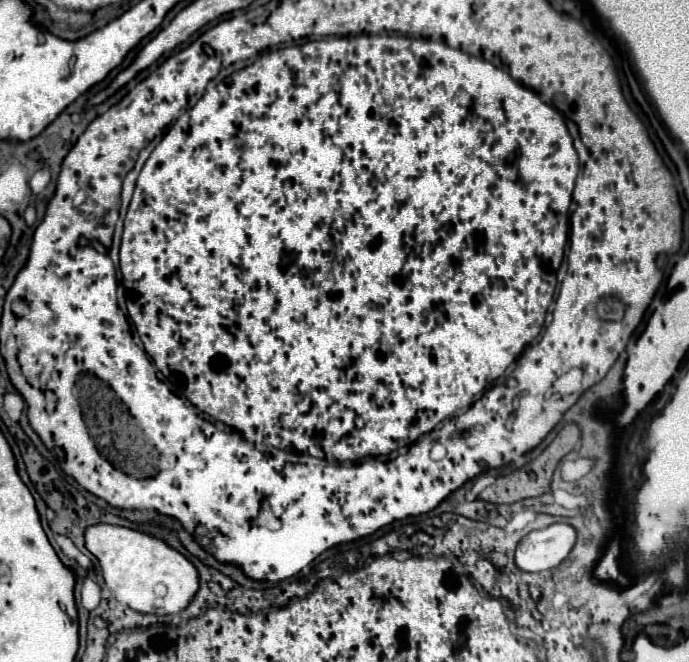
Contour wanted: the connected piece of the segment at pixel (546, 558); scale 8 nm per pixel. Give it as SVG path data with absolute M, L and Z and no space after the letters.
M555 523L525 535L515 549L515 565L535 573L557 567L573 549L577 533L567 523Z

